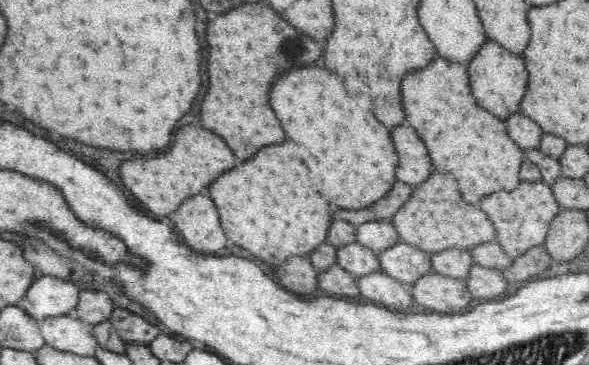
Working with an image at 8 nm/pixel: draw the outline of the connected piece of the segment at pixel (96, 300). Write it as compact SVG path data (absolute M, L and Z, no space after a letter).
M81 291L74 316L87 322L93 328L108 321L114 310L114 304L109 294L104 291Z

